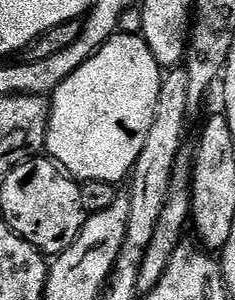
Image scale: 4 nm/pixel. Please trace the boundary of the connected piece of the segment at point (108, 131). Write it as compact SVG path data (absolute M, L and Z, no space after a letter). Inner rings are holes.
M141 34L111 36L95 56L81 64L72 78L64 78L62 85L52 94L45 146L49 159L79 182L95 180L121 185L121 180L123 183L134 171L140 150L144 150L144 138L148 138L148 126L152 126L163 75L164 70L156 58L152 58L152 50Z

